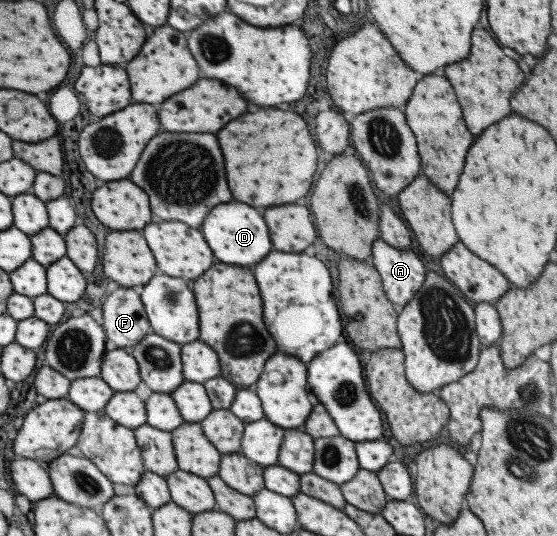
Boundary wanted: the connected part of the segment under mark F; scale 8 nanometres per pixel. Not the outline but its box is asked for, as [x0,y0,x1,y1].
[100,288,152,349]

